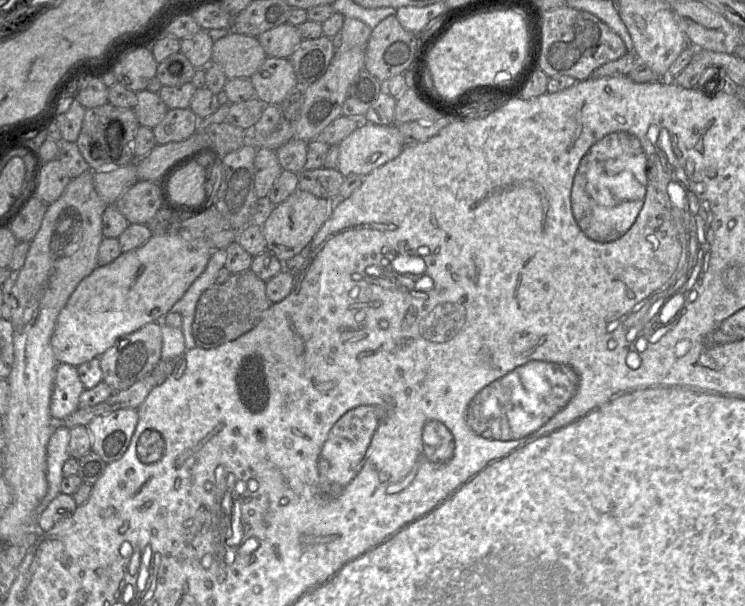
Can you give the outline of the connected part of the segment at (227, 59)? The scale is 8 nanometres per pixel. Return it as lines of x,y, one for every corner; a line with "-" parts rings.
230,30
226,36
214,41
210,63
219,65
227,79
250,78
266,58
267,55
257,37

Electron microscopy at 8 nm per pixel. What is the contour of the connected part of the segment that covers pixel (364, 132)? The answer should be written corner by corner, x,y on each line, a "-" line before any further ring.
361,120
359,127
338,146
338,170
344,177
349,175
367,176
373,170
397,158
405,147
397,125
378,125
366,120

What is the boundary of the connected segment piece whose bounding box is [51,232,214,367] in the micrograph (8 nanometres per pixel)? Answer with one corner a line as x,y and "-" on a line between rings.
154,232
144,245
121,253
107,265
96,267
78,284
57,317
51,337
57,362
78,367
100,357
120,338
149,323
159,323
205,270
213,251
207,238
185,239
176,233

